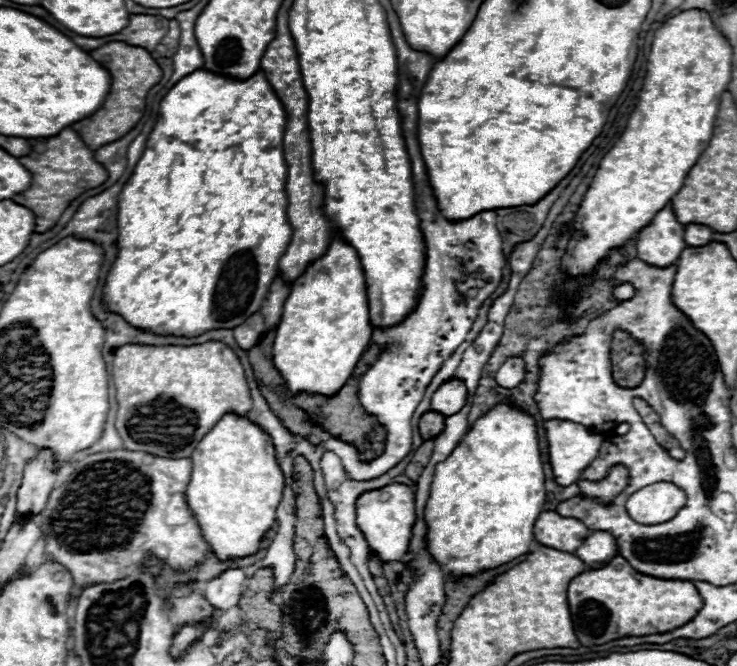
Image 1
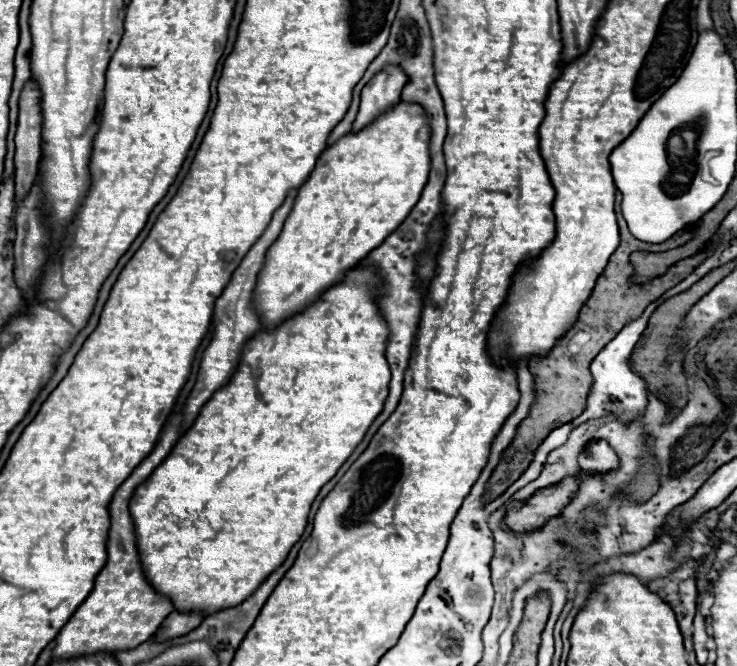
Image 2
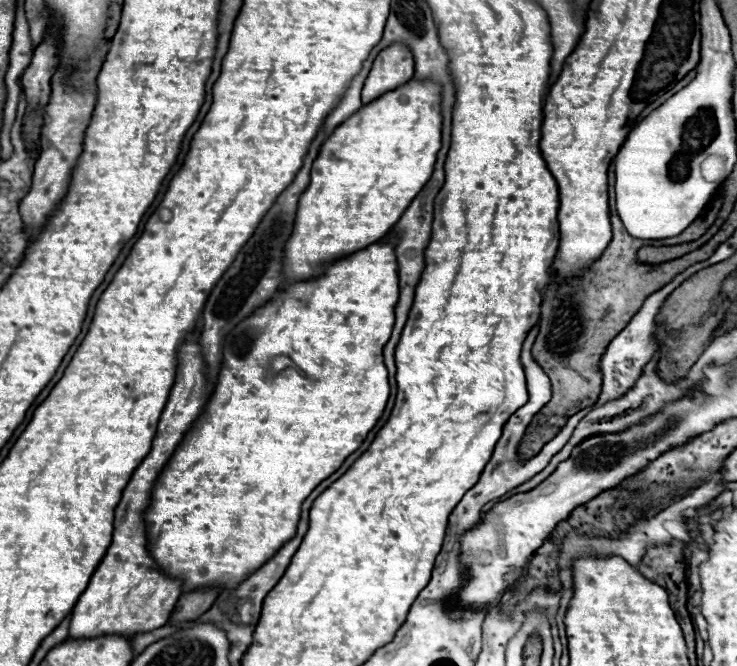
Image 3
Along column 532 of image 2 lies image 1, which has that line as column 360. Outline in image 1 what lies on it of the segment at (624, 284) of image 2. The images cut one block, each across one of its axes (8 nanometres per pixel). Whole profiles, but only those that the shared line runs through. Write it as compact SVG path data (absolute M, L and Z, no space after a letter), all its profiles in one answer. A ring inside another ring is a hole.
M372 344L362 354L362 358L358 360L358 366L354 368L350 380L334 396L310 394L310 392L300 392L300 394L292 396L294 404L298 404L300 408L306 408L306 412L310 412L310 416L314 416L314 422L322 430L326 430L328 434L332 434L332 436L336 436L336 438L340 438L344 442L354 444L358 448L358 452L360 452L360 458L364 458L364 460L374 460L378 454L382 454L384 452L384 442L386 442L386 430L384 430L384 426L378 422L378 418L366 414L364 408L362 408L362 404L360 404L360 400L358 400L358 388L360 388L358 386L358 378L366 372L368 366L372 366L376 362L376 358L380 356L380 352L382 352L382 348L378 348L378 346Z

